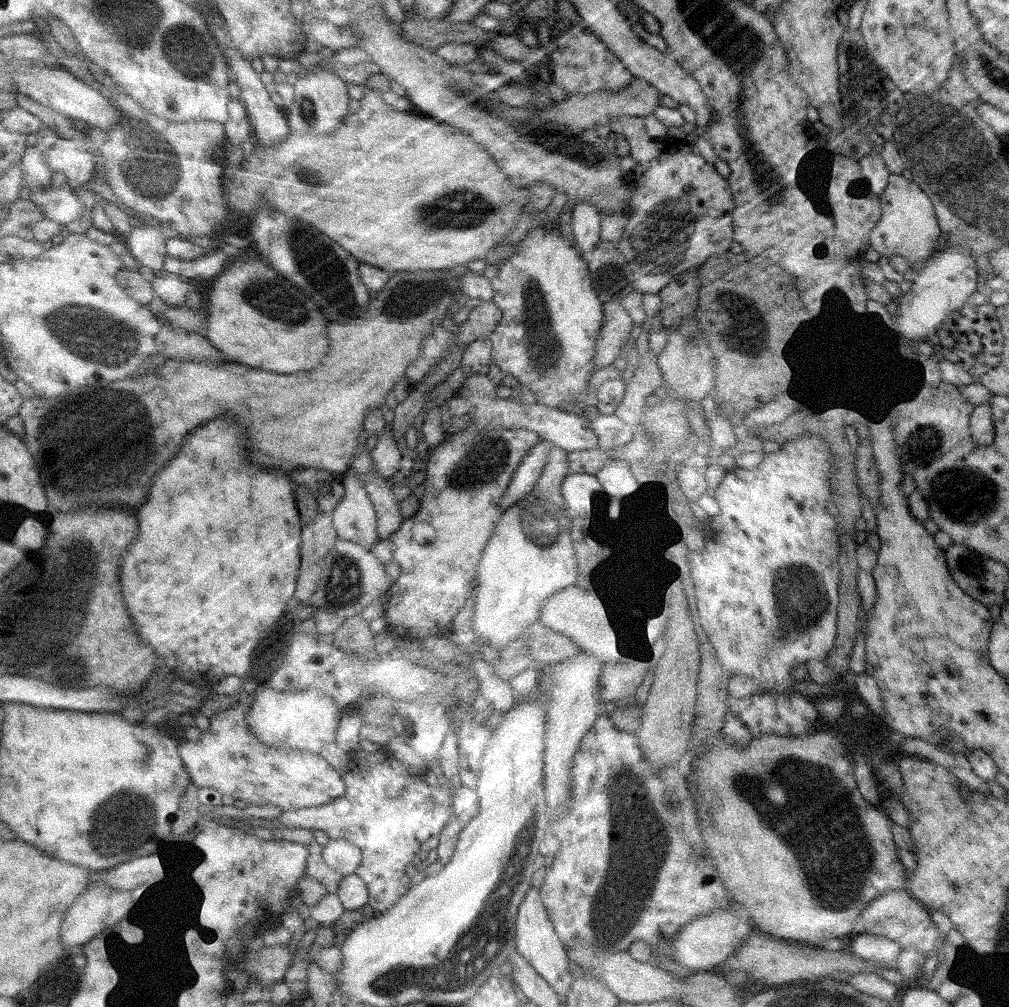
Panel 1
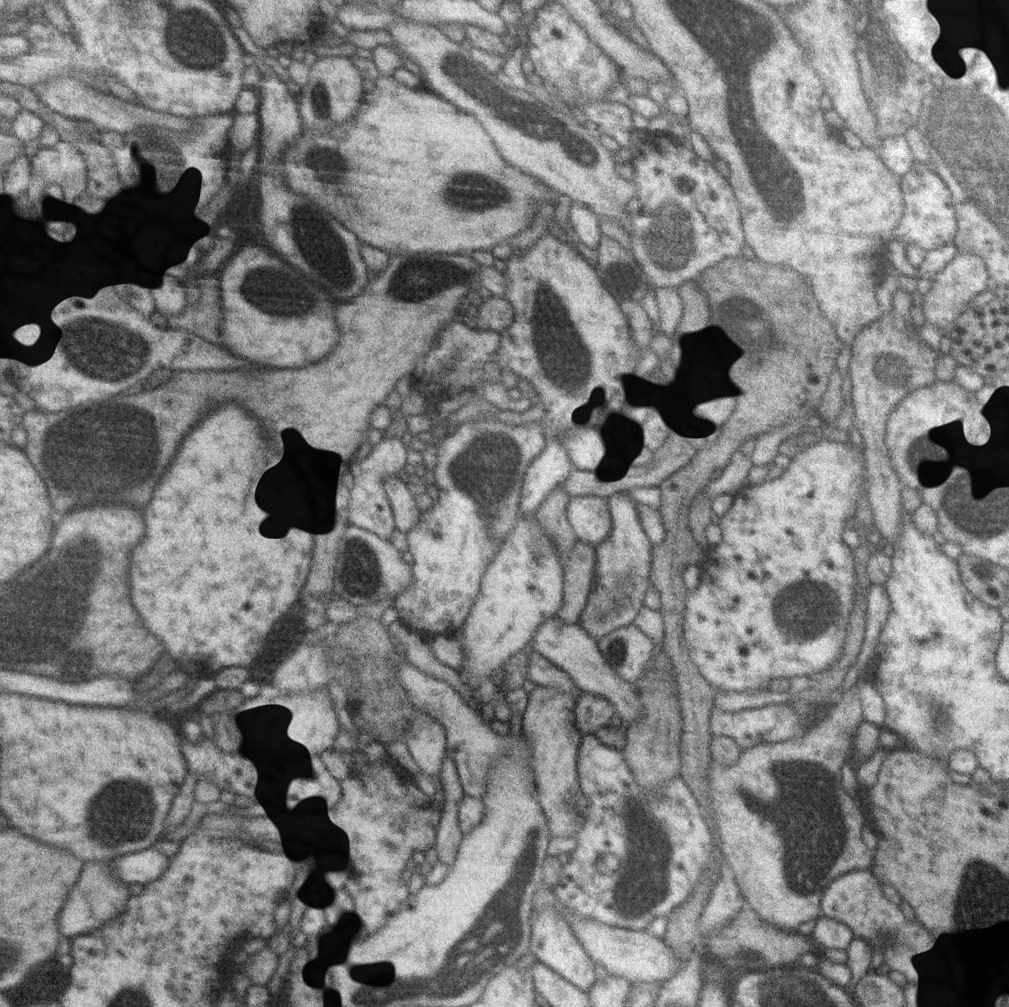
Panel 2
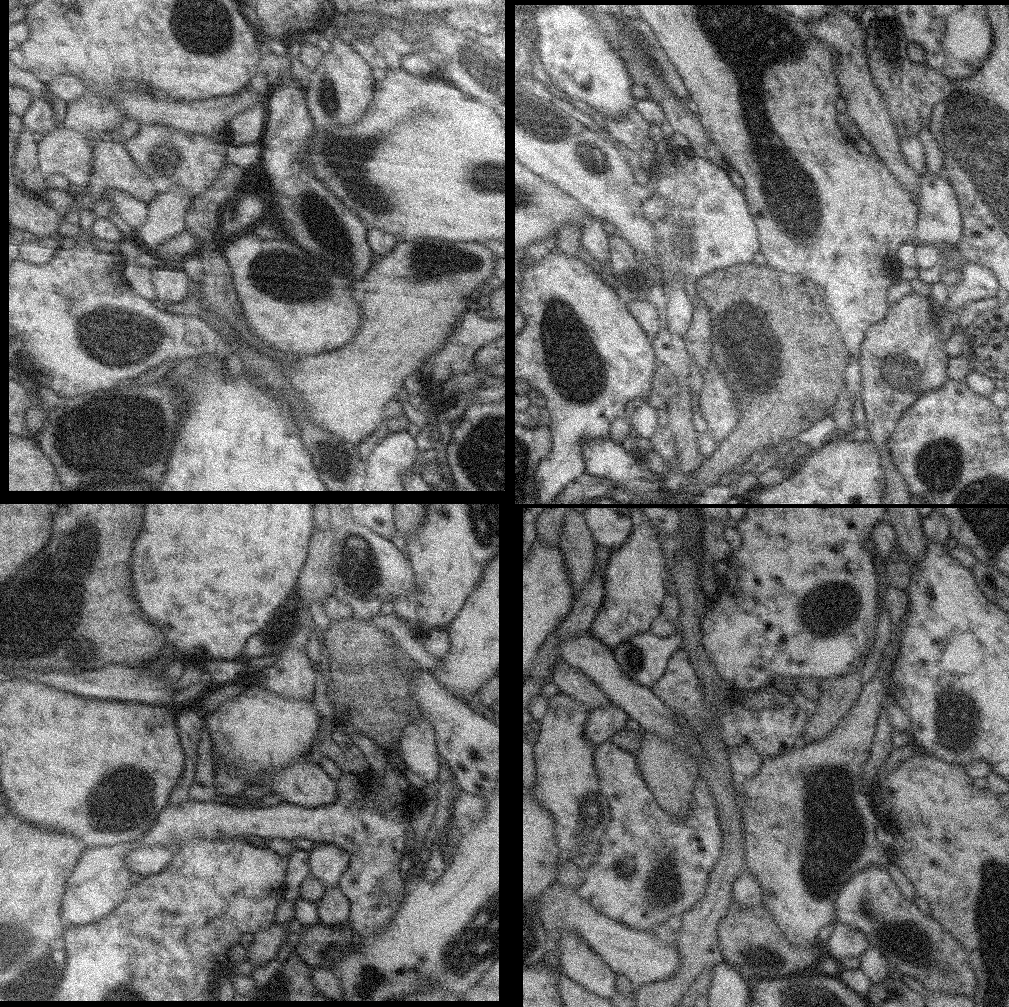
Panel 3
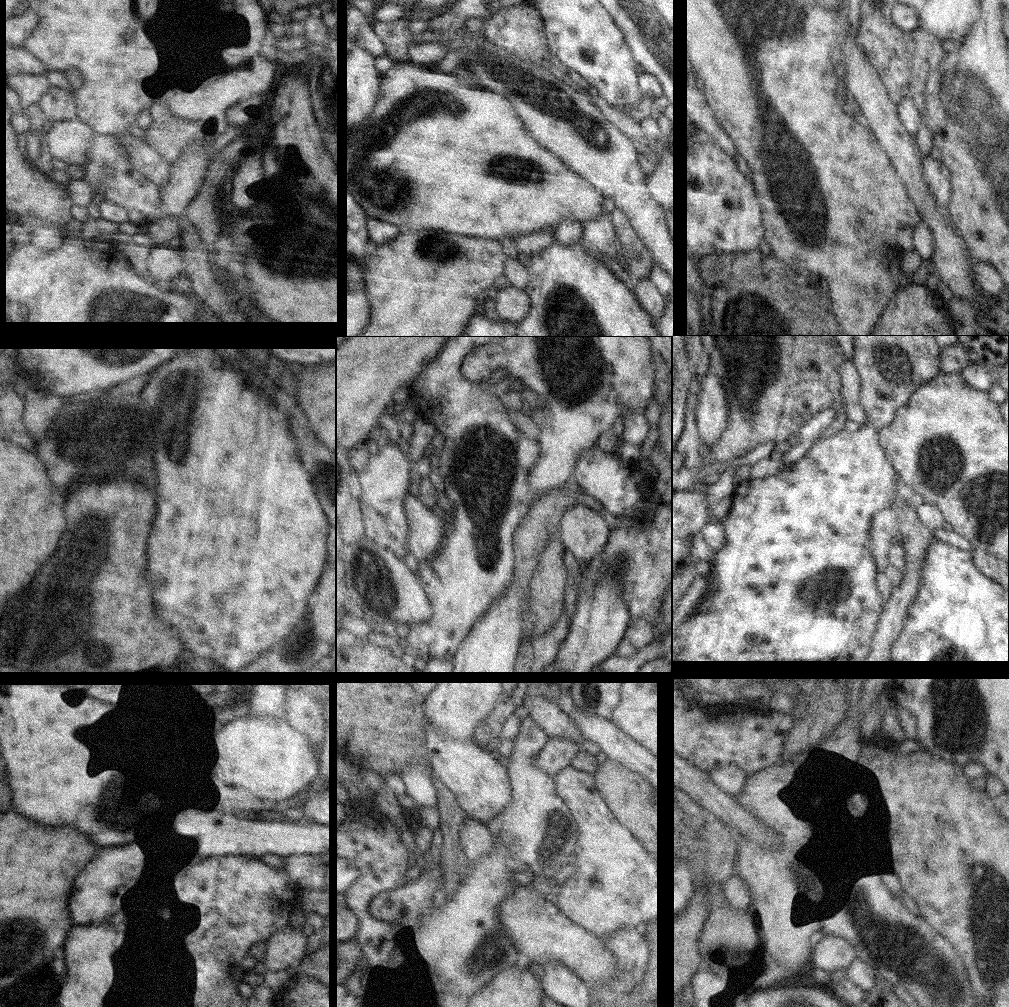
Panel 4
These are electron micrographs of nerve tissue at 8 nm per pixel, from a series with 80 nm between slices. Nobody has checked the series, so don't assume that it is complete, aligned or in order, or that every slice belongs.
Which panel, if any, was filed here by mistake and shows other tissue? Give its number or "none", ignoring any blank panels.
none

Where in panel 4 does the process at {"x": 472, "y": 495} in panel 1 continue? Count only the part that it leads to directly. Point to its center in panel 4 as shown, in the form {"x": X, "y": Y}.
{"x": 486, "y": 467}

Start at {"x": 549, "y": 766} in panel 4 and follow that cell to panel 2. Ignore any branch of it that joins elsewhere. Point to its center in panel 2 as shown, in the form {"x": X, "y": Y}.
{"x": 593, "y": 712}

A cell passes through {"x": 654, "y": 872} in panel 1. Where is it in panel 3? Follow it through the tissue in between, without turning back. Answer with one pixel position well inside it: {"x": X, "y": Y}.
{"x": 650, "y": 867}

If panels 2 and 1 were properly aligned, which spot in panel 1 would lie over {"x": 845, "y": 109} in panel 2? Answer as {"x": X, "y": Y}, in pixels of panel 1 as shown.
{"x": 831, "y": 121}

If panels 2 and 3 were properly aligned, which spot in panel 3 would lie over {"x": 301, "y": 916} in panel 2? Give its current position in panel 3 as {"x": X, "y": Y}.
{"x": 295, "y": 910}

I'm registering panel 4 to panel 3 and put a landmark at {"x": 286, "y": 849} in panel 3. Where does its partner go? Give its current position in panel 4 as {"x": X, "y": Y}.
{"x": 298, "y": 863}

